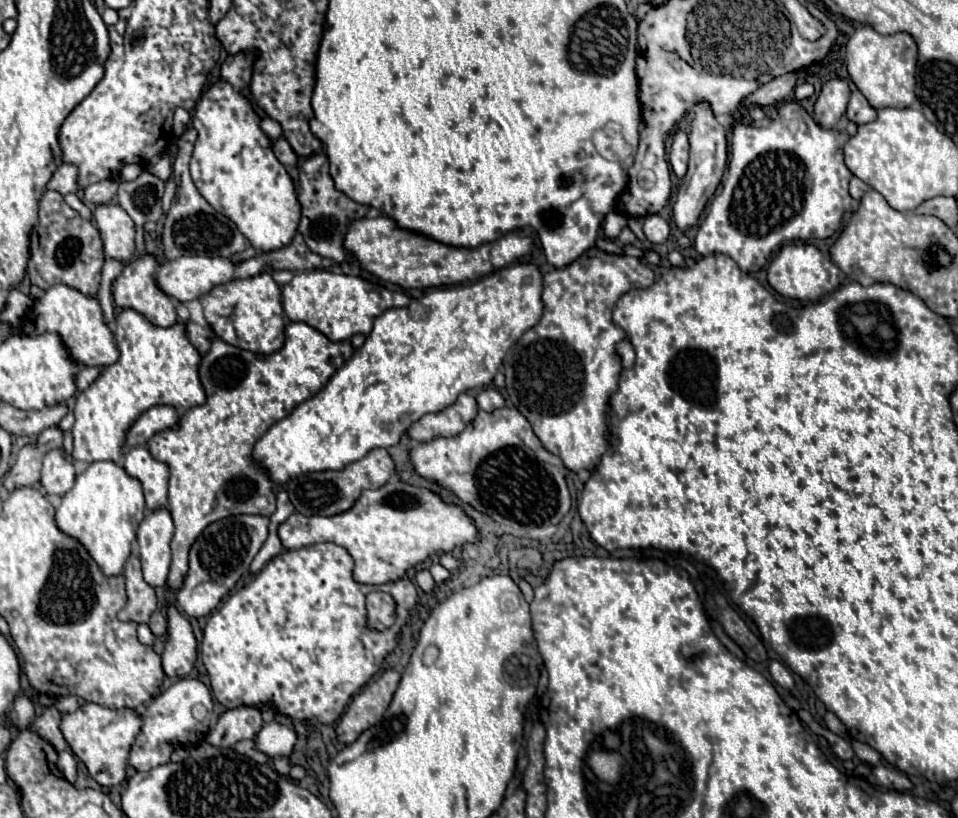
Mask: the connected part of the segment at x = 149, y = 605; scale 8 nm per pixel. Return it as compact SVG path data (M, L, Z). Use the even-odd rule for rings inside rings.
M135 551L129 555L123 573L127 581L127 605L119 613L119 619L147 623L151 613L157 609L157 595L155 595L155 589L145 583L139 555Z

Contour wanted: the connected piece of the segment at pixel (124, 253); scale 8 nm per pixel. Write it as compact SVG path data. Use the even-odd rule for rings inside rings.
M107 203L97 205L93 217L103 239L105 255L125 263L131 261L135 255L135 223L127 211L115 203Z

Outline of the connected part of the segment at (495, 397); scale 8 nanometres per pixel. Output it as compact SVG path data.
M487 387L487 389L479 391L475 399L477 399L479 409L483 409L483 411L493 411L493 409L499 409L499 407L505 405L505 399L503 399L501 393L499 393L497 389L493 389L493 387Z

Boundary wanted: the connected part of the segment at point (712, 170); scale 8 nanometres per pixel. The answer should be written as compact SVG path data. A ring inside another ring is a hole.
M699 103L693 109L695 117L691 123L691 153L689 153L689 169L687 175L679 187L679 195L677 201L673 205L673 221L681 231L687 231L689 227L693 227L699 219L699 215L703 213L707 201L713 197L725 165L727 165L727 139L725 139L725 127L715 119L715 115L711 115L711 109L707 107L707 103Z

